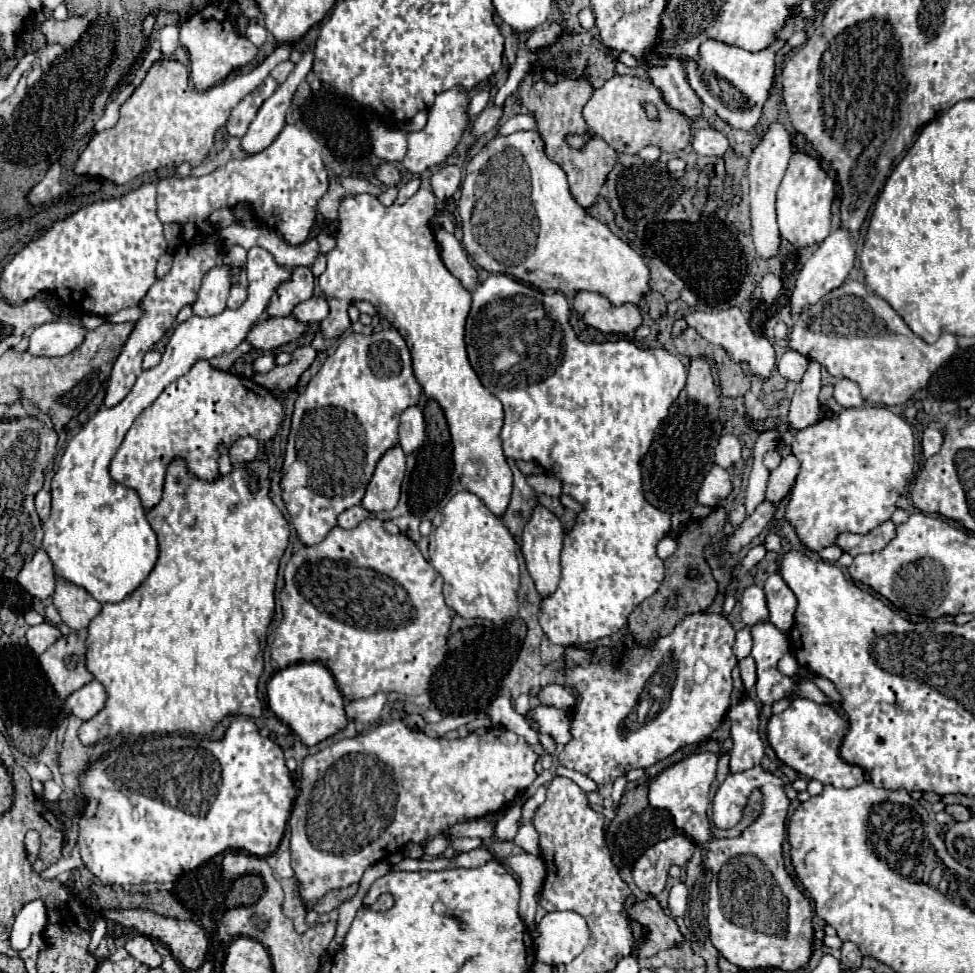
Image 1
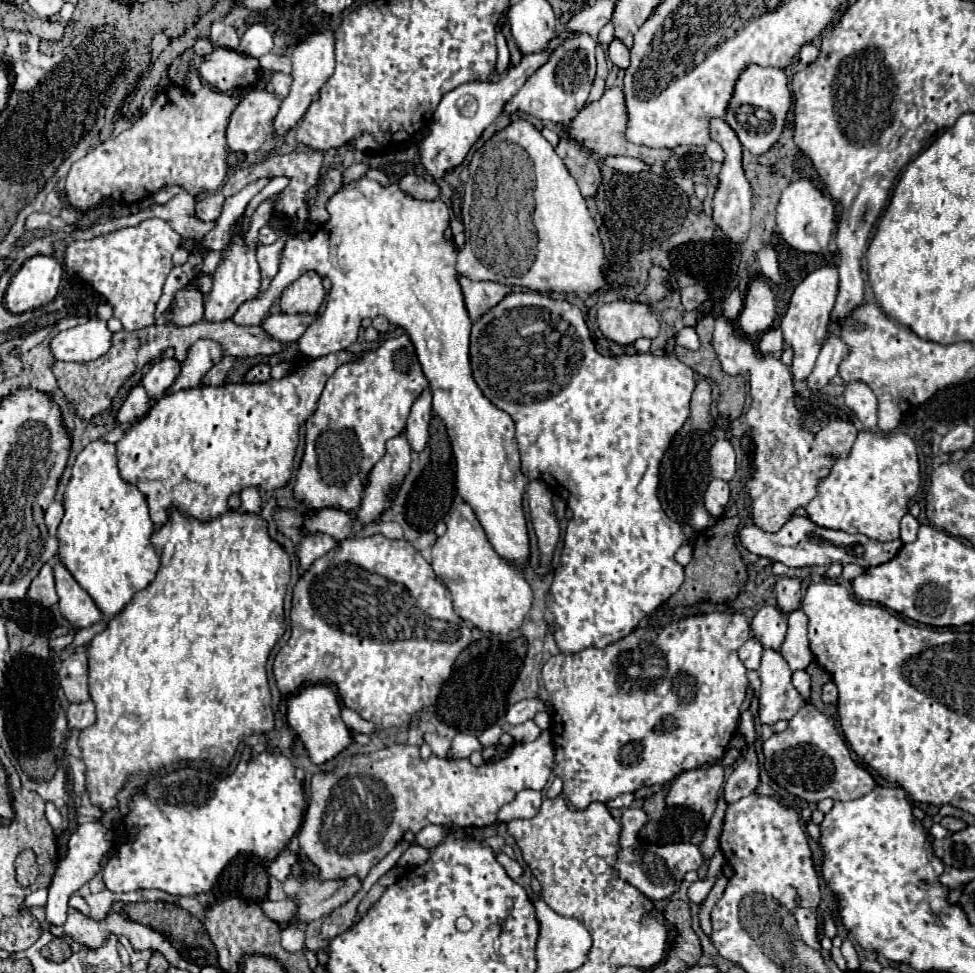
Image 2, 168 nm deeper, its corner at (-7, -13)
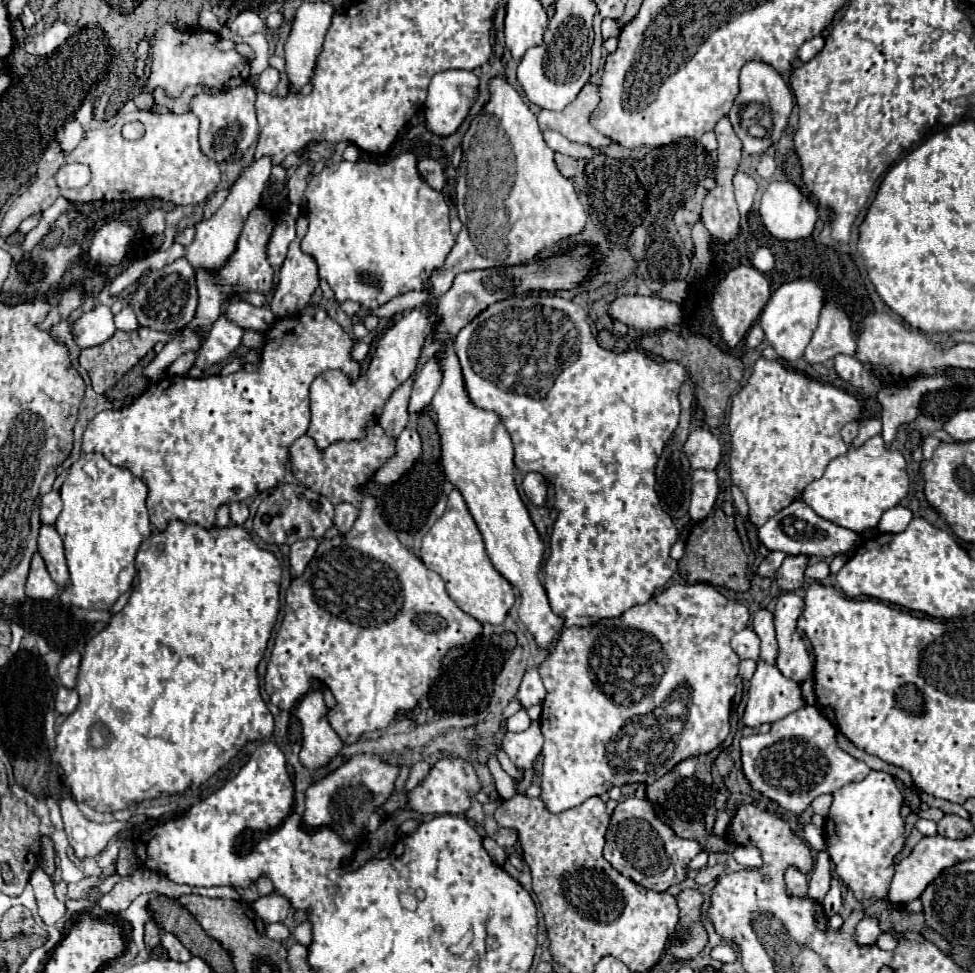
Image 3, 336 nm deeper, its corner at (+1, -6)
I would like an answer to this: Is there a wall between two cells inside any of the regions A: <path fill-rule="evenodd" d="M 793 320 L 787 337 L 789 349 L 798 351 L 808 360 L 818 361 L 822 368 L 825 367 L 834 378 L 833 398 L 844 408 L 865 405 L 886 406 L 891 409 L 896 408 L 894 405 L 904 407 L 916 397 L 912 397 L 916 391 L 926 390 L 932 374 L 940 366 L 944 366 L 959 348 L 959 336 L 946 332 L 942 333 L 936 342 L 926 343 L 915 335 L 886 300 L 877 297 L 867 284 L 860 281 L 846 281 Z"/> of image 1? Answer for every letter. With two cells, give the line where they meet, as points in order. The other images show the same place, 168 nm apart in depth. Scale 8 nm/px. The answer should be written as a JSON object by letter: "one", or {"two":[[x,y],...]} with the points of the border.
{"A":{"two":[[834,381],[840,378],[853,380],[858,385],[861,396],[866,404]]}}

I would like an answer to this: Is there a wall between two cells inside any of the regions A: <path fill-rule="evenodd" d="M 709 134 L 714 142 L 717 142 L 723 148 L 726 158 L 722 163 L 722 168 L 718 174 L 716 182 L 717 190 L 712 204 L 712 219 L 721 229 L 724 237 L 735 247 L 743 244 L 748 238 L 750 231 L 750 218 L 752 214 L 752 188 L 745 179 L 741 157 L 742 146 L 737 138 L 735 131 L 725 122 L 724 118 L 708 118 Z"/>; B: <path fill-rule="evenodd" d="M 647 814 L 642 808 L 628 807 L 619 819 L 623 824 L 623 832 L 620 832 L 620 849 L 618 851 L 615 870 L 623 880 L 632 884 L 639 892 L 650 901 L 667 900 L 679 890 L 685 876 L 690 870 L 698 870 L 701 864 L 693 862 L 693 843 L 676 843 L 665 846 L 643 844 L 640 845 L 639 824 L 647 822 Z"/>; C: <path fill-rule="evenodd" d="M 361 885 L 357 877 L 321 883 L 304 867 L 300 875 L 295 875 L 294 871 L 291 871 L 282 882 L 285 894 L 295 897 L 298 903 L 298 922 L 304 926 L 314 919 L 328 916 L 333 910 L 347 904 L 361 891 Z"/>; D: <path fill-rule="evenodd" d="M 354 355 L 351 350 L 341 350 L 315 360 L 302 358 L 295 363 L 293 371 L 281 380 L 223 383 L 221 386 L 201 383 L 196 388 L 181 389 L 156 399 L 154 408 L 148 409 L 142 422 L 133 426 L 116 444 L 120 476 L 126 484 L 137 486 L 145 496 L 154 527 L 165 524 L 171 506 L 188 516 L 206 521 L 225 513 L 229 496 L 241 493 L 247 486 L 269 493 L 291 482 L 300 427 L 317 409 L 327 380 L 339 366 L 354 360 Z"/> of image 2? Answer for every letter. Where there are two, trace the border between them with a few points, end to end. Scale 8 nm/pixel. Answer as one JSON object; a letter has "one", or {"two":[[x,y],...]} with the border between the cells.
{"A":"one","B":"one","C":"one","D":"one"}

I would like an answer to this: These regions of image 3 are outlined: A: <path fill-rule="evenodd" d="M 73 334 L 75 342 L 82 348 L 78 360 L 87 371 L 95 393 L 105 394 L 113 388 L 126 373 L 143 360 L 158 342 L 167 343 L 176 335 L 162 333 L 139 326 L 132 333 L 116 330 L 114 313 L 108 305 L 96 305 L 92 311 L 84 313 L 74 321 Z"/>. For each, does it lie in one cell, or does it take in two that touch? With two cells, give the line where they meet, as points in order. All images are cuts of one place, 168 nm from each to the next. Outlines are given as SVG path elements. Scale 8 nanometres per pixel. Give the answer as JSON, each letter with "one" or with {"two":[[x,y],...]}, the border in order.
{"A":{"two":[[116,330],[101,344],[82,348]]}}

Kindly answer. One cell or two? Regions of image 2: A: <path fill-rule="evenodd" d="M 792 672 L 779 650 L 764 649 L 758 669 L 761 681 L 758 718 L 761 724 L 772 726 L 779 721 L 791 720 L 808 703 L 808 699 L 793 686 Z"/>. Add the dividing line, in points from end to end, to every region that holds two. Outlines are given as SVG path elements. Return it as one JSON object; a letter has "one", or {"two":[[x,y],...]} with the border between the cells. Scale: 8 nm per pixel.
{"A":"one"}

